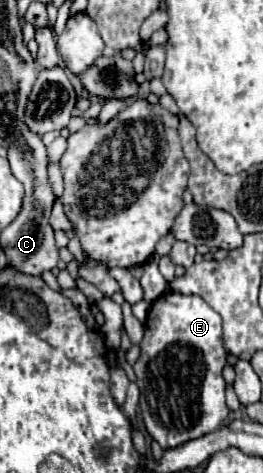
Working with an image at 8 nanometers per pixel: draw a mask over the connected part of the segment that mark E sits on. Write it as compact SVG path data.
M167 291L153 303L149 311L145 337L139 347L141 355L133 369L137 375L137 385L141 389L139 407L147 433L163 449L171 449L219 429L223 419L229 415L229 409L225 405L225 381L221 375L227 361L221 341L221 315L215 313L199 295L181 295L175 291Z

